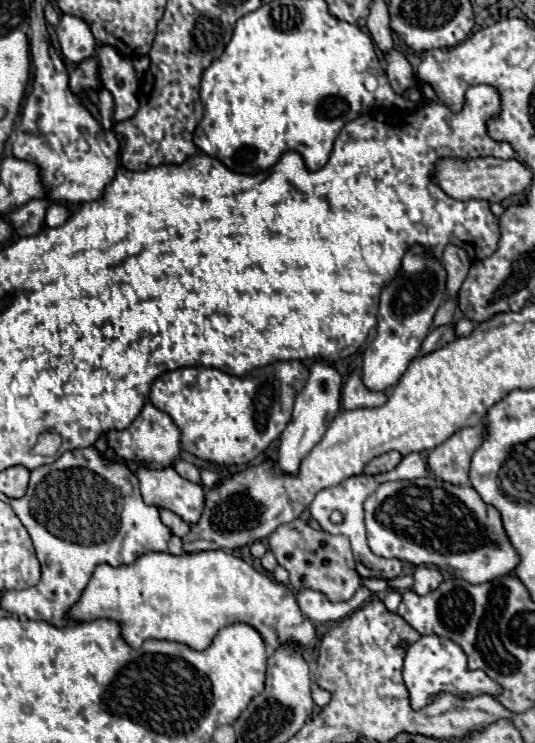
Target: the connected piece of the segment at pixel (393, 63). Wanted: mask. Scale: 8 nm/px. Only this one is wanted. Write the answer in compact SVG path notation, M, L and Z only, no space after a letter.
M389 51L385 55L385 61L387 61L387 77L389 77L389 83L393 87L395 93L405 93L409 87L413 87L417 84L415 81L415 73L409 65L409 61L399 53L399 51Z

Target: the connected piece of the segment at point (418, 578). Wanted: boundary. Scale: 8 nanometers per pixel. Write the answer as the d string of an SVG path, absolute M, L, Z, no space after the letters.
M417 567L413 571L413 591L417 595L427 595L439 587L443 581L443 575L439 573L437 567Z

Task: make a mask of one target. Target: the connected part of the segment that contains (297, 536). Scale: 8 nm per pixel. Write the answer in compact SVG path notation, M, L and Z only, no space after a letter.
M301 517L277 527L277 531L271 533L269 551L275 555L277 563L289 571L289 583L295 591L309 587L323 591L329 599L349 599L361 585L347 537L315 531Z

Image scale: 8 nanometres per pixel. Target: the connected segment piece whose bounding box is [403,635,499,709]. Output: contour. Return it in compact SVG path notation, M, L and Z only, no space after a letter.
M425 635L417 643L413 643L407 651L405 657L405 667L403 667L403 679L411 695L411 705L415 709L425 707L431 697L439 691L449 691L457 697L475 697L481 693L487 695L497 695L499 685L489 679L483 671L469 671L467 667L467 655L463 655L463 649L449 639L439 639L437 635Z

